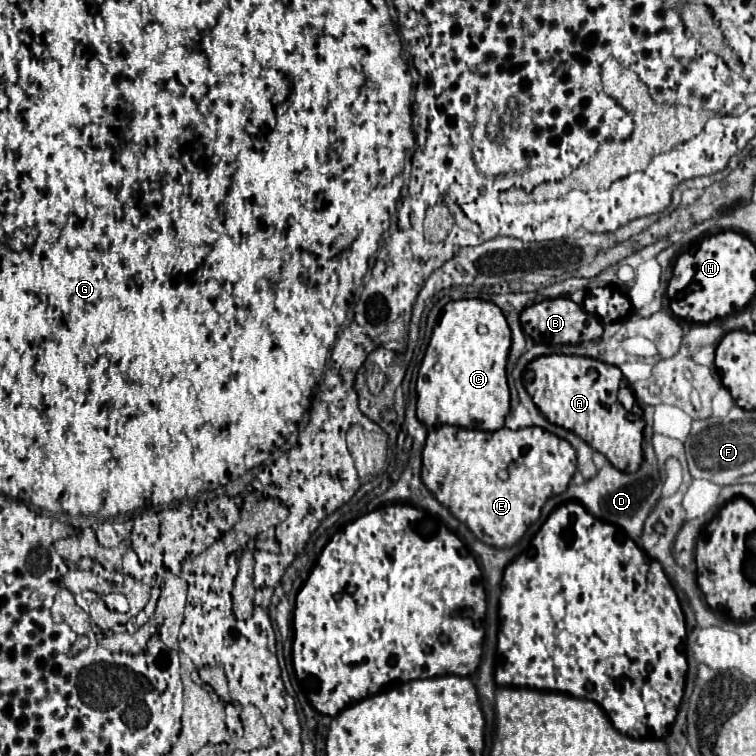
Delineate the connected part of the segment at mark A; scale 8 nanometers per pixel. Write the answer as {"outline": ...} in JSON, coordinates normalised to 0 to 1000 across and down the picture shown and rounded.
{"outline":[[[714,471],[696,484],[693,511],[701,519],[706,534],[730,558],[759,574],[770,577],[786,595],[796,598],[817,622],[841,624],[852,608],[852,553],[849,540],[839,537],[828,542],[817,529],[817,513],[823,508],[820,487],[775,474],[775,471]]]}

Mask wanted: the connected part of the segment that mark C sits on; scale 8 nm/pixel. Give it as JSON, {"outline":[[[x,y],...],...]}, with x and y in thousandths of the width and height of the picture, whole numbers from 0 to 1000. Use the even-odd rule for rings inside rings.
{"outline":[[[635,394],[593,399],[556,484],[550,505],[553,556],[563,563],[598,561],[643,571],[667,566],[667,553],[675,545],[669,505],[675,455],[672,426],[653,399]],[[638,431],[643,442],[635,442]]]}

